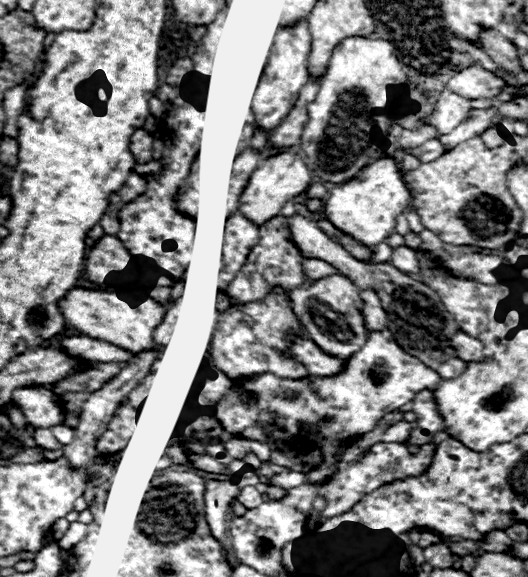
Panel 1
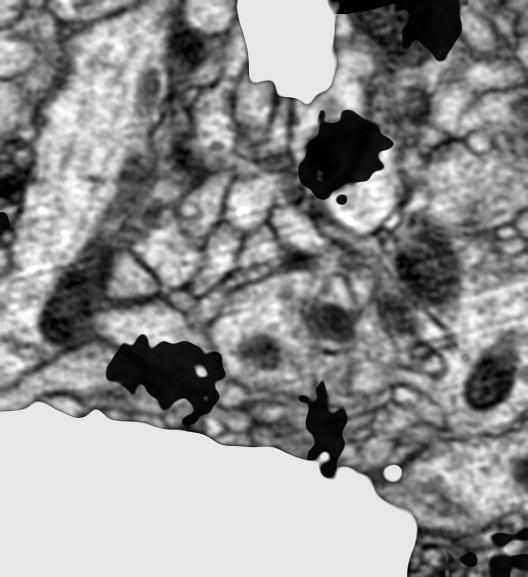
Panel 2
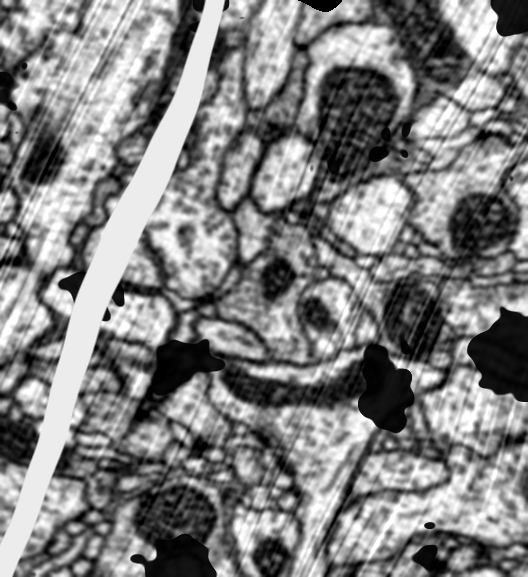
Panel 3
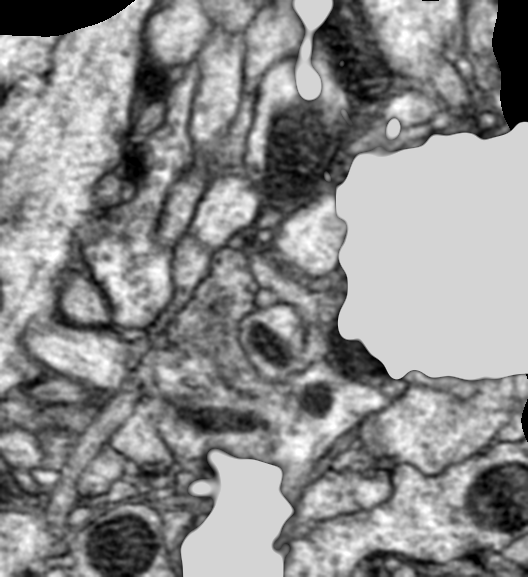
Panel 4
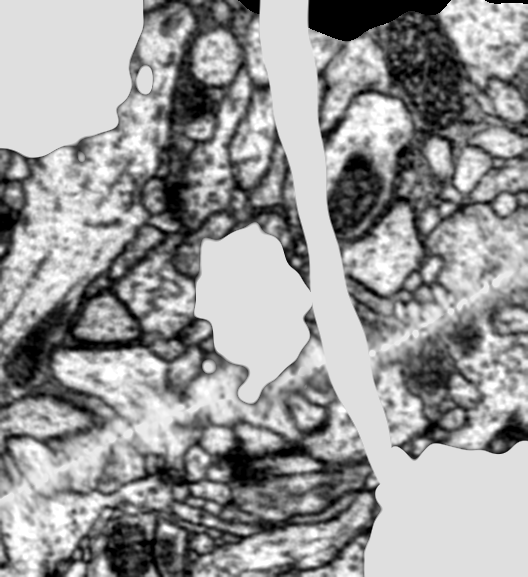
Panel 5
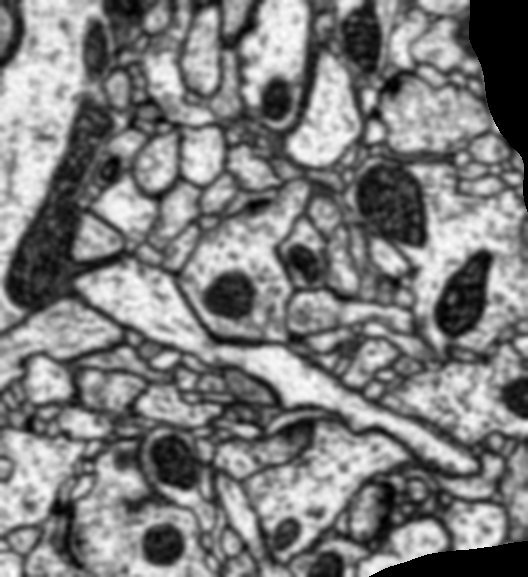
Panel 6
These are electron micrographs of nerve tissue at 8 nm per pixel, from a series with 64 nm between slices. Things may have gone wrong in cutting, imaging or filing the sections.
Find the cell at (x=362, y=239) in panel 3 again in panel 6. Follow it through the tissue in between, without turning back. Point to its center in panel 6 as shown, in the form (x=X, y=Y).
(x=333, y=122)

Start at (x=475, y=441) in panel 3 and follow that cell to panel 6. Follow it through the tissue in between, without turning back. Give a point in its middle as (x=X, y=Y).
(x=419, y=206)

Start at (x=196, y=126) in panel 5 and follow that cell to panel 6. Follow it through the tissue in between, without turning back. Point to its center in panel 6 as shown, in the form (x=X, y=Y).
(x=157, y=19)

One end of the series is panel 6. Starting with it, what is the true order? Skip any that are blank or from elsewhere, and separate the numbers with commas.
6, 2, 5, 1, 4, 3

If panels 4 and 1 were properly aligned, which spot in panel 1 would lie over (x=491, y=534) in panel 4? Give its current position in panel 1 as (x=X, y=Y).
(x=524, y=510)

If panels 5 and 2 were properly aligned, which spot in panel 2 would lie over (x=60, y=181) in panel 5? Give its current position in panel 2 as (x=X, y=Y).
(x=66, y=138)

